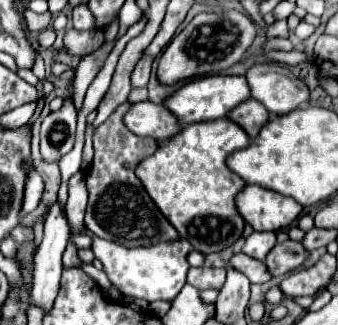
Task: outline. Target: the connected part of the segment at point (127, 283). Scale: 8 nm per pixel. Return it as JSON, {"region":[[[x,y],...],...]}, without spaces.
{"region":[[[93,235],[93,253],[103,263],[111,285],[115,285],[125,297],[153,301],[173,301],[187,283],[187,255],[193,251],[191,243],[177,239],[175,243],[155,243],[153,247],[123,247]]]}

